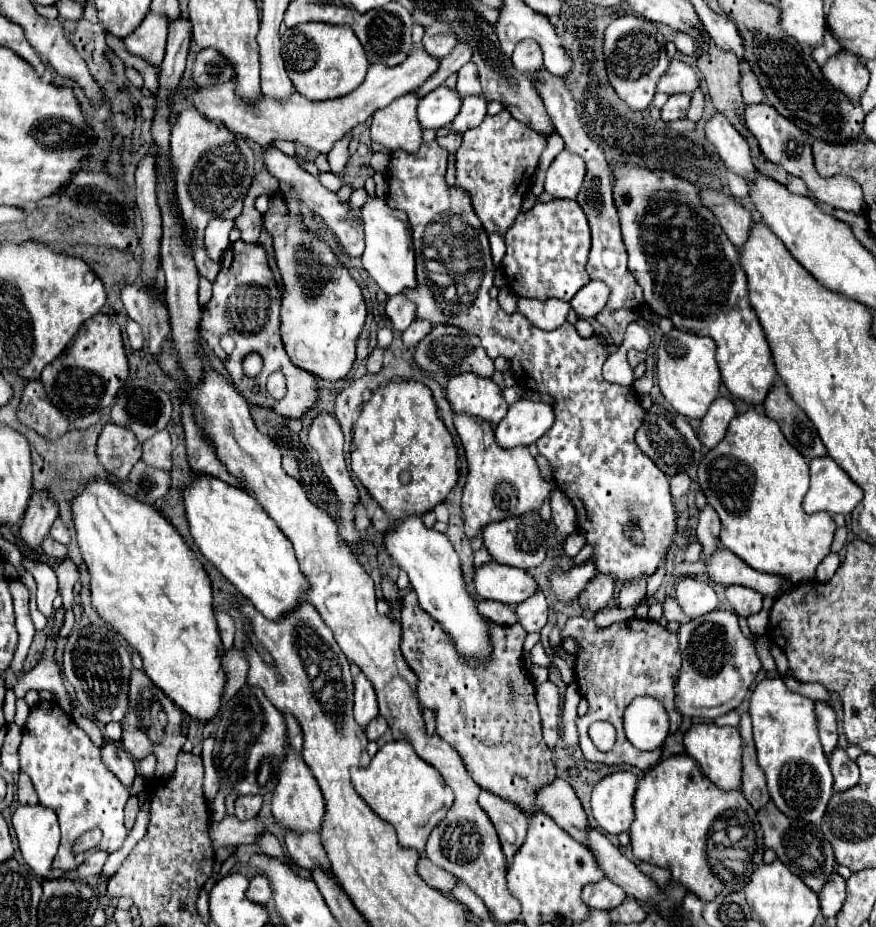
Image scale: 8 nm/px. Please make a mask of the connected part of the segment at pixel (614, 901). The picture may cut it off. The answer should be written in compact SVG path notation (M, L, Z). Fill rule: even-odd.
M604 877L598 883L586 885L582 891L582 897L584 897L584 903L588 903L588 907L610 911L622 905L622 901L626 899L626 893L616 883L612 883L608 877Z

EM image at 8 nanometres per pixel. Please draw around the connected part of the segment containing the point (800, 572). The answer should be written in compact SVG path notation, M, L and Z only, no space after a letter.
M758 411L736 415L722 443L704 455L698 467L698 483L708 503L720 515L720 545L736 553L752 569L786 577L794 585L814 579L818 563L830 553L836 523L828 513L806 513L802 509L802 499L810 483L808 461L784 439L776 421Z

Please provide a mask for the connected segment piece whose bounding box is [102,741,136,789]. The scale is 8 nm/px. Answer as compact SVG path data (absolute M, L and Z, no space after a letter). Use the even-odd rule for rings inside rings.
M112 741L104 743L102 761L122 781L124 787L128 787L128 789L132 787L132 783L136 779L136 763L132 757L128 757L128 753L124 753L124 749L116 747L116 743L112 743Z

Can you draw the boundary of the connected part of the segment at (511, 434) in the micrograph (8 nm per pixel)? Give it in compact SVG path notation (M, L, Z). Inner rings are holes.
M516 401L496 427L496 443L500 447L518 447L538 441L554 423L554 409L540 401Z

